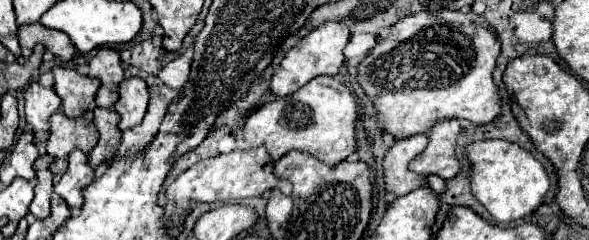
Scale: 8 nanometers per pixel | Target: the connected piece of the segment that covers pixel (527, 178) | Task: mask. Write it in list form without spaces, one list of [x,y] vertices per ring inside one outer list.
[[[488,139],[472,143],[466,153],[472,161],[472,193],[494,219],[502,223],[518,221],[532,215],[544,203],[550,189],[550,177],[530,151],[510,141]]]

